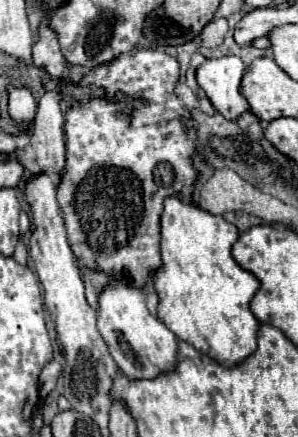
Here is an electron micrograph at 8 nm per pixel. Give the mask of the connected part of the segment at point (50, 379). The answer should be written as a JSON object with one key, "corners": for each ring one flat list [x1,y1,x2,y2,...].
{"corners":[[61,354,61,356,53,358,53,360,43,368,43,372,41,372,41,376,39,376,41,396,47,396,51,390,55,390,55,384,57,384,57,378,59,378,63,366,65,366,65,358,63,358,63,354]]}

